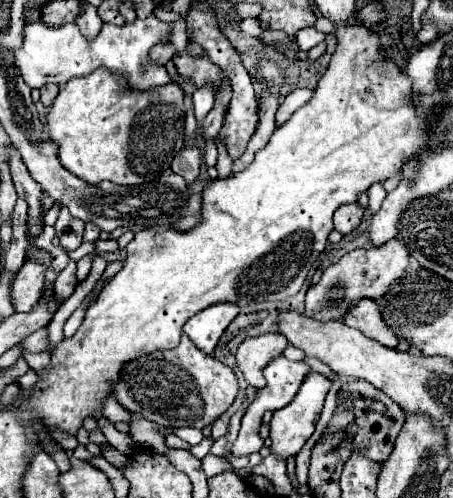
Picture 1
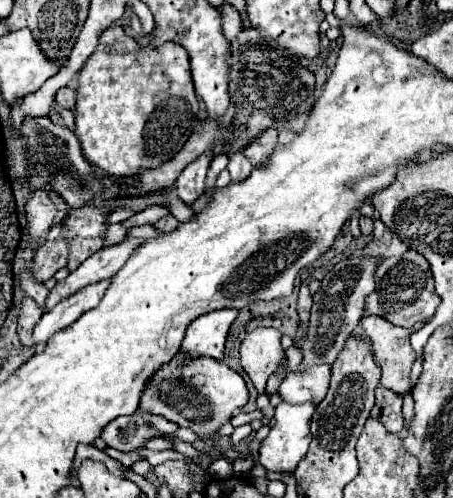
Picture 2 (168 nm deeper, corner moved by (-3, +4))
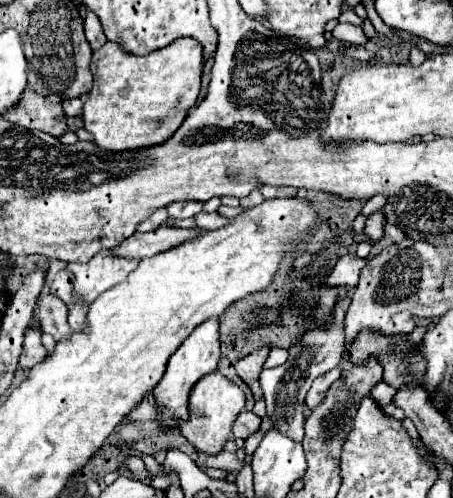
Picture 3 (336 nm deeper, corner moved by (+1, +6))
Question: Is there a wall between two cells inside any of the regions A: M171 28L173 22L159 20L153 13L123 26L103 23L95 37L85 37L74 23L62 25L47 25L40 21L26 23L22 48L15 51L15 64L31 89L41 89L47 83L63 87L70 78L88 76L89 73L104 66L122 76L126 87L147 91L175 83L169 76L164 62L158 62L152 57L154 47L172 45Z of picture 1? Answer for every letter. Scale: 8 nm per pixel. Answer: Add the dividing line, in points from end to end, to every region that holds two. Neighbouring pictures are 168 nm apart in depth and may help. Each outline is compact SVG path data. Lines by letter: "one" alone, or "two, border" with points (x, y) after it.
A: one

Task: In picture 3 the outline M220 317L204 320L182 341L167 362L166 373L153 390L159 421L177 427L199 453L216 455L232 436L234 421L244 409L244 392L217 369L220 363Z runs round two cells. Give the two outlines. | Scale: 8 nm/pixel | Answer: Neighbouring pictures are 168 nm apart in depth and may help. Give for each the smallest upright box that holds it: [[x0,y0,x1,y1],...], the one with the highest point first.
[[153,317,220,427],[175,369,246,455]]

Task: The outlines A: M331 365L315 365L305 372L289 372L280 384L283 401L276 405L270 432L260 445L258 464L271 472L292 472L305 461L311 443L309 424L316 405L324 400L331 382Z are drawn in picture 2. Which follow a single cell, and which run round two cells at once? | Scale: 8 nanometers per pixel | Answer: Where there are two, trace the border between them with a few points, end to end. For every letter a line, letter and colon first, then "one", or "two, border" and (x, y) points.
A: two, border (283, 401), (291, 403), (312, 402), (315, 405)

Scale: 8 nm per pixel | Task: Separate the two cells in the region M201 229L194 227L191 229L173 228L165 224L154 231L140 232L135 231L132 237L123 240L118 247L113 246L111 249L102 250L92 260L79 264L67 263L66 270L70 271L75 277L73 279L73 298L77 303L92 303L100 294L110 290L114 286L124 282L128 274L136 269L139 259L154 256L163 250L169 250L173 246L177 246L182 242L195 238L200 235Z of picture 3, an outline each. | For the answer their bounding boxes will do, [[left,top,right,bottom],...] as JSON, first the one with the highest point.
[[111,224,201,259],[66,249,139,303]]

